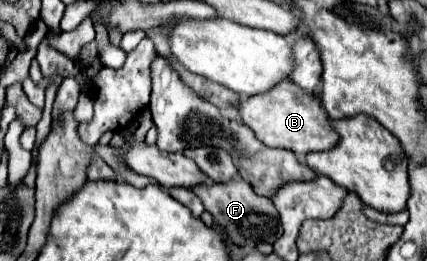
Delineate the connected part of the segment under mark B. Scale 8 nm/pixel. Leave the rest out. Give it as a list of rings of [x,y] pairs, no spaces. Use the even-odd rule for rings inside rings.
[[[288,79],[268,89],[268,93],[244,97],[244,101],[238,103],[238,113],[242,123],[248,125],[264,145],[288,149],[296,155],[306,155],[310,151],[326,151],[338,141],[336,133],[330,129],[330,119],[318,99],[310,93],[304,93]]]

